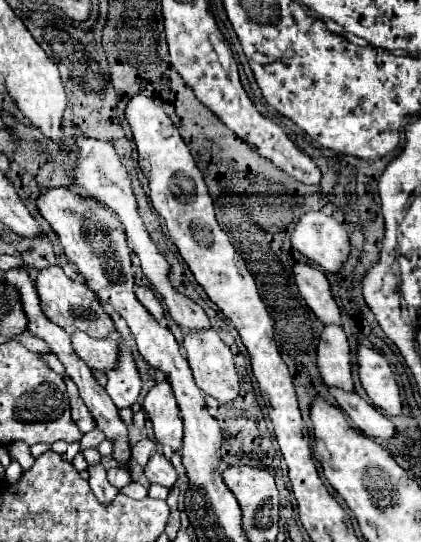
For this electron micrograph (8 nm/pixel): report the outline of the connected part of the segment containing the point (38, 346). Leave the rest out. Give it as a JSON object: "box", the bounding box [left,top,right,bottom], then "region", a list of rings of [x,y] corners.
{"box":[16,332,50,354],"region":[[[28,332],[20,334],[16,340],[18,340],[20,344],[24,344],[28,350],[34,350],[34,352],[38,352],[38,354],[50,354],[50,348],[46,346],[46,342],[42,342],[40,338],[34,338],[34,336],[28,334]]]}

